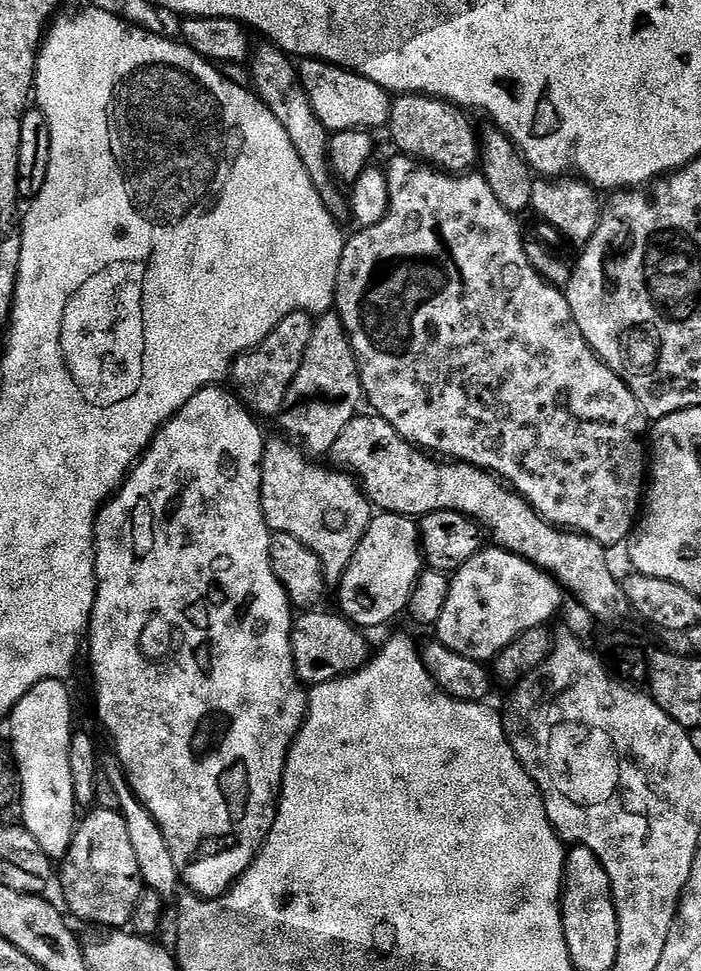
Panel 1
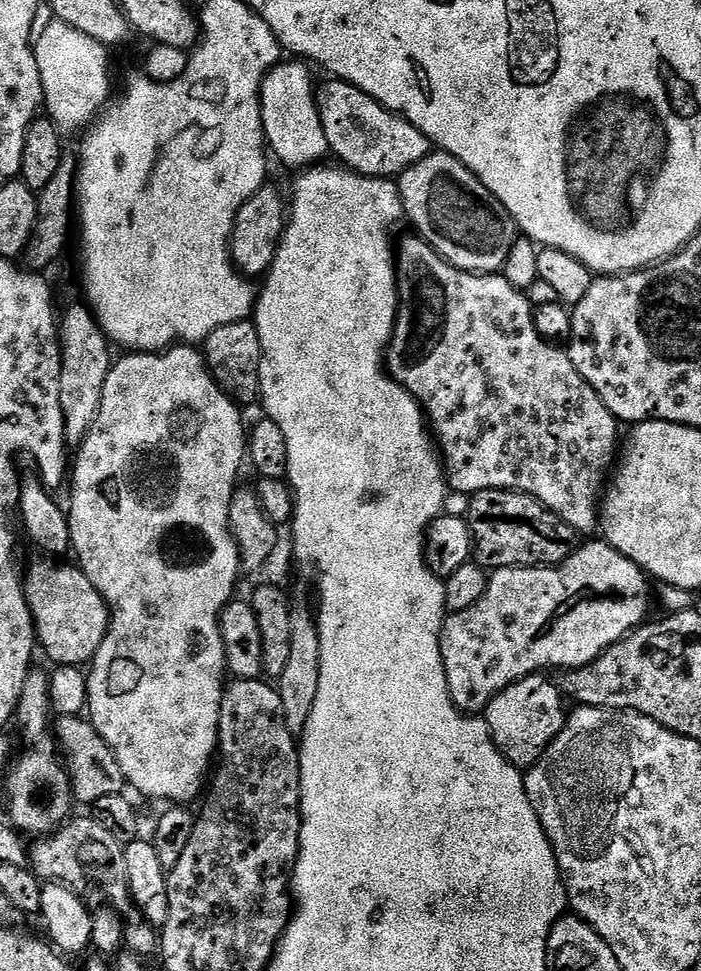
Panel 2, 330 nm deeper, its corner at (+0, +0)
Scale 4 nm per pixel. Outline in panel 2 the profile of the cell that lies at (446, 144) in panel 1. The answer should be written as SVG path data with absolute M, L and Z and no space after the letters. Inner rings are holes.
M433 150L422 162L410 166L398 177L400 197L404 199L404 214L407 223L412 223L417 233L427 240L437 254L468 272L496 274L508 261L518 232L511 216L505 212L496 196L485 184L474 175L458 158L449 152Z

